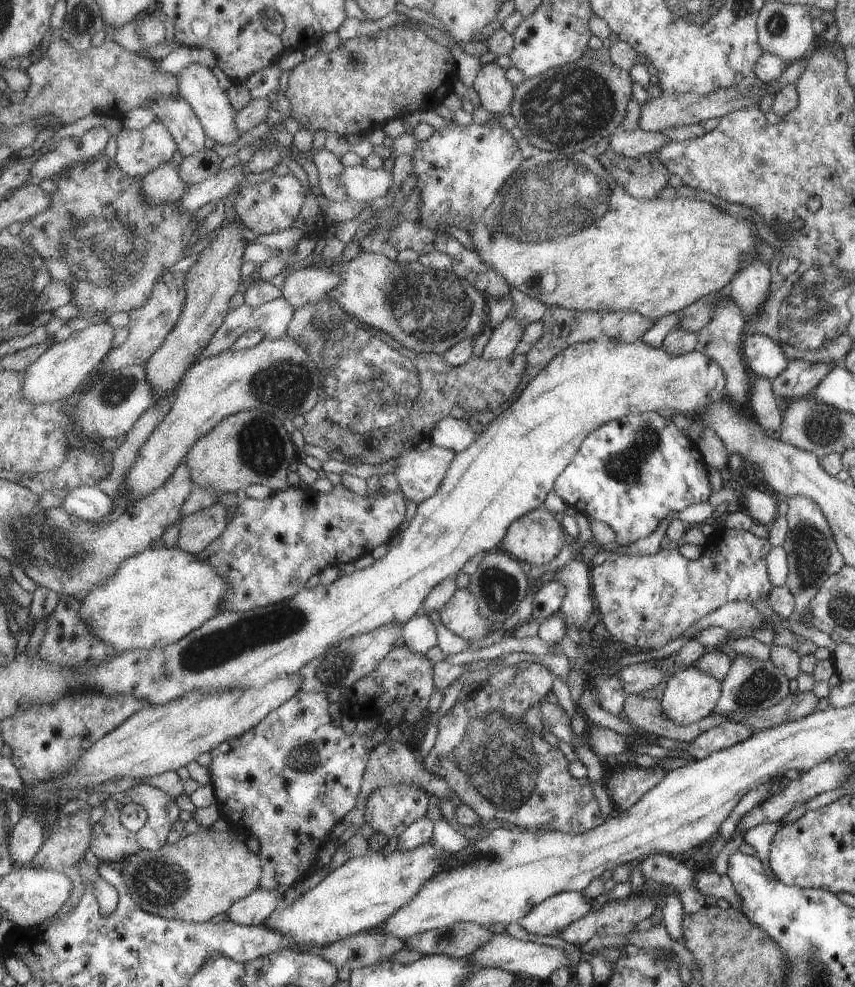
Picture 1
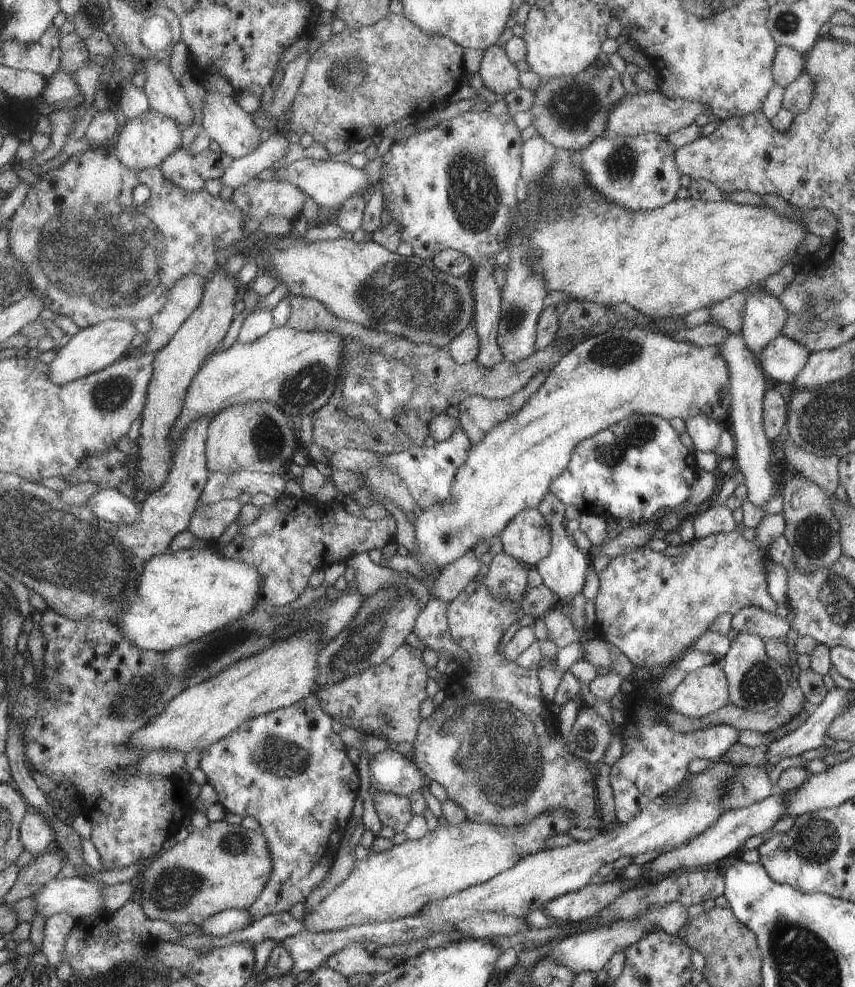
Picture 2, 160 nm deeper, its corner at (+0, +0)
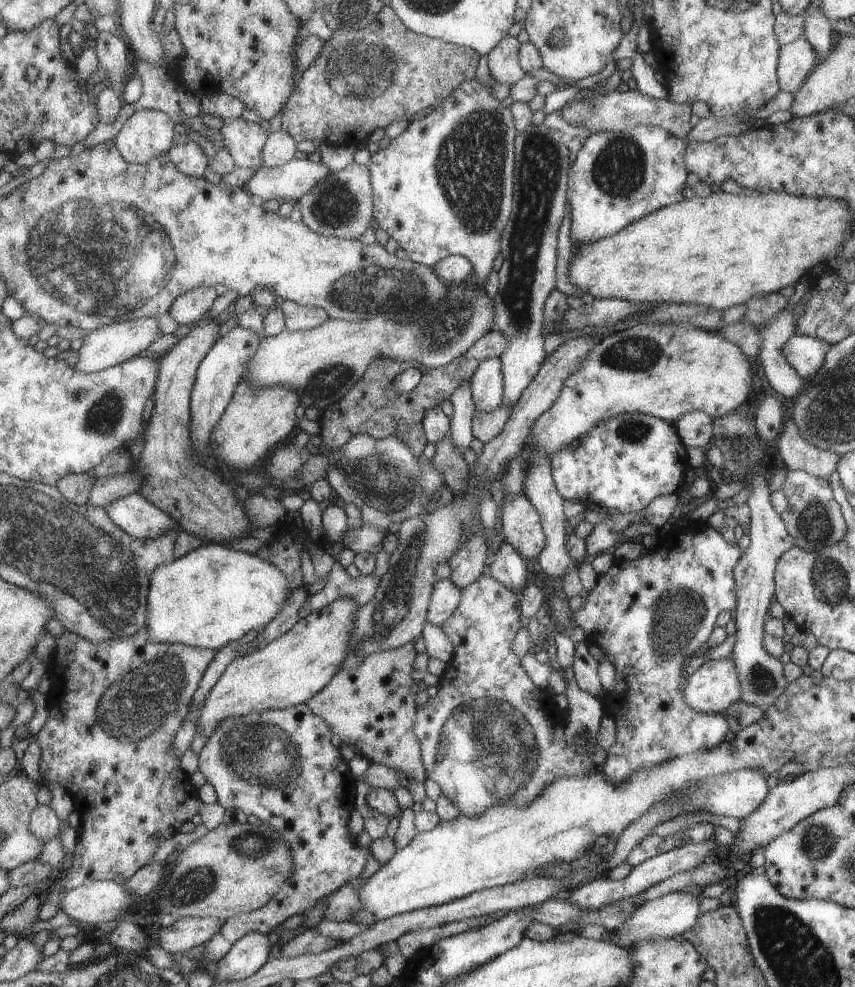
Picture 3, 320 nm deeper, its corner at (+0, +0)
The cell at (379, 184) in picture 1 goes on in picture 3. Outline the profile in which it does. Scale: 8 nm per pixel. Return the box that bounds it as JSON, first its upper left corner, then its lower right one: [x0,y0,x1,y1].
[244,159,331,205]

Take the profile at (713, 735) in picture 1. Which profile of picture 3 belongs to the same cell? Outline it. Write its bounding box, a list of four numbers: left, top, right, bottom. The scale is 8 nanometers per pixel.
[570,521,744,783]

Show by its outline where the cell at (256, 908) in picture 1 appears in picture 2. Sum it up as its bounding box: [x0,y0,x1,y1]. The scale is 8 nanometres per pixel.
[200,909,253,937]

